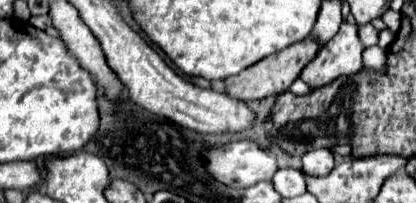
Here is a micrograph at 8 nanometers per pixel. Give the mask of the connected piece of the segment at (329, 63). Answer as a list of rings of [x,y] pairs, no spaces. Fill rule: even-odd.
[[[343,22],[335,38],[321,46],[317,56],[303,68],[301,80],[311,88],[319,88],[339,76],[355,74],[363,68],[361,52],[363,44],[359,42],[357,26]]]

